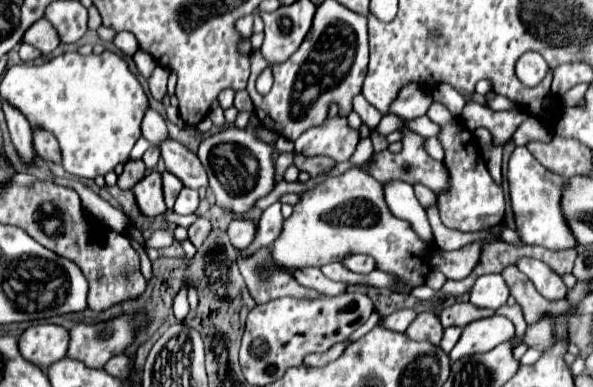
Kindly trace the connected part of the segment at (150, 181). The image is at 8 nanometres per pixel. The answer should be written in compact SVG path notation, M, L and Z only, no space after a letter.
M149 172L145 178L141 178L133 186L135 202L145 216L159 216L167 210L163 202L163 190L161 190L161 174L159 172Z

